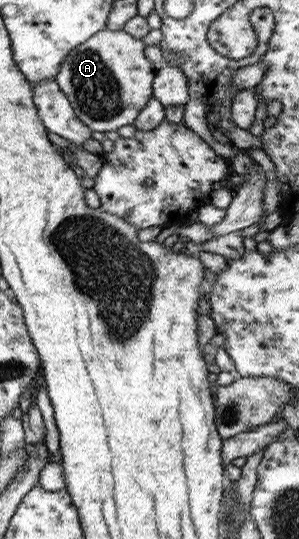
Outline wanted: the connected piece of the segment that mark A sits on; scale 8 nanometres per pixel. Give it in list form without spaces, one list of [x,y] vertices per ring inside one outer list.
[[[104,28],[69,50],[60,63],[55,77],[56,85],[68,100],[76,118],[80,119],[91,132],[117,132],[121,126],[131,125],[152,97],[151,87],[156,68],[144,57],[142,53],[144,47],[141,40],[132,38],[123,30],[113,31]]]

